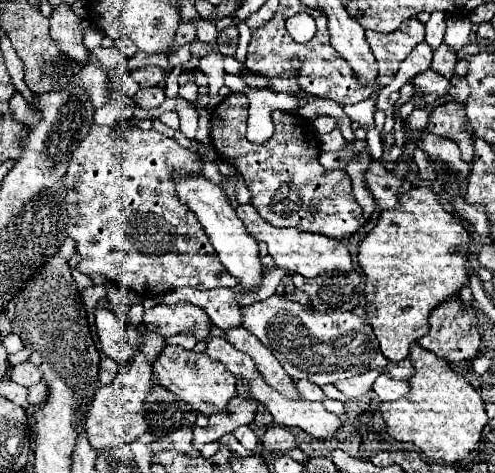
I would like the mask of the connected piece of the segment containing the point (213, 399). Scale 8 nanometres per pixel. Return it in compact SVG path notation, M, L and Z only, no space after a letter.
M167 346L153 362L153 374L159 378L163 388L171 390L205 416L225 412L229 400L235 396L235 376L219 360L209 358L205 352L185 350L183 346Z

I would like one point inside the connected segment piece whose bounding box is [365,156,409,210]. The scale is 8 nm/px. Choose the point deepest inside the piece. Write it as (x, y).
(383, 185)

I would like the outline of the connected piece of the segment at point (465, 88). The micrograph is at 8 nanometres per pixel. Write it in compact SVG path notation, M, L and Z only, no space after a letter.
M453 76L451 78L451 86L449 86L449 96L455 100L455 102L465 102L465 98L469 96L469 84L459 78L459 76Z

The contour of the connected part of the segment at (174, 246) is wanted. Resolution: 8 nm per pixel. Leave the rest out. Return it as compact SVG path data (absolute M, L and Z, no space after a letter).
M91 126L89 134L75 150L63 180L67 188L67 212L71 216L67 234L77 242L77 254L81 254L81 262L77 264L79 272L99 272L107 280L129 288L143 298L167 294L183 286L197 290L235 288L239 280L233 278L219 262L219 256L215 254L203 226L199 226L195 214L175 196L175 168L181 172L199 172L199 156L155 130L145 132L139 128L127 128L119 134L119 138L111 136L113 130L115 128L109 126Z

